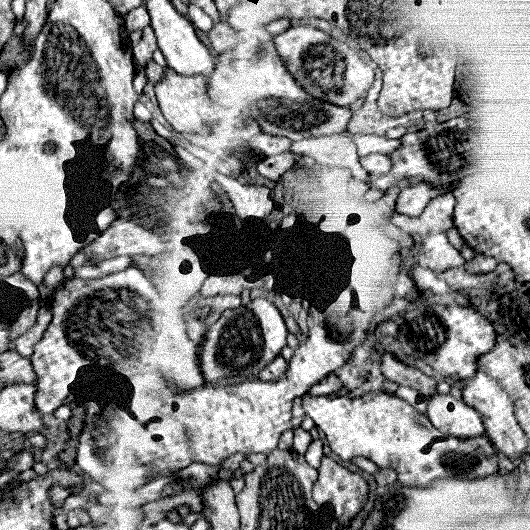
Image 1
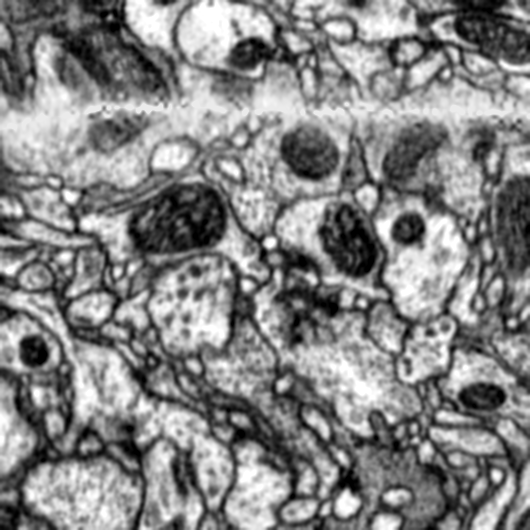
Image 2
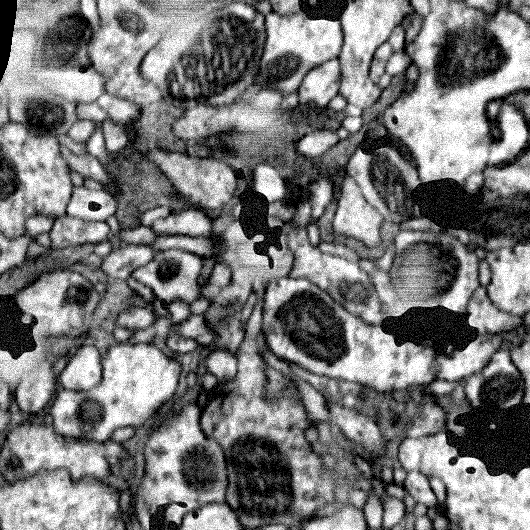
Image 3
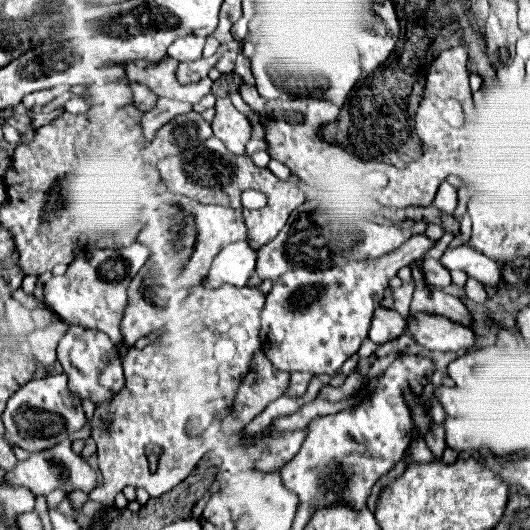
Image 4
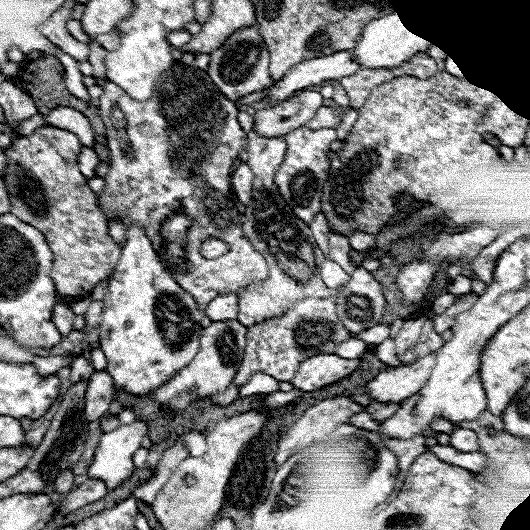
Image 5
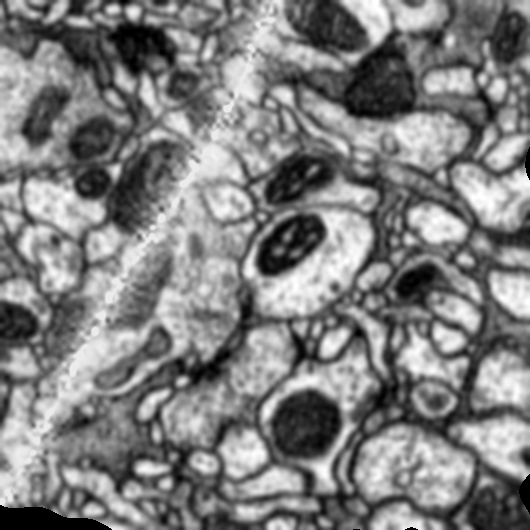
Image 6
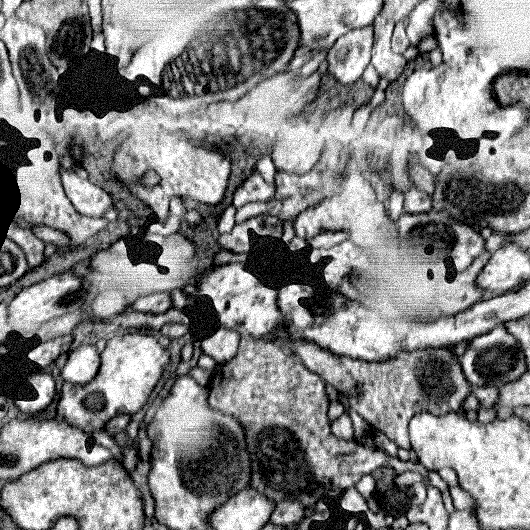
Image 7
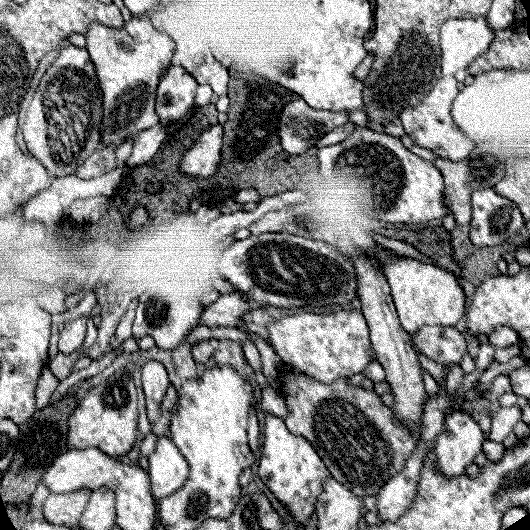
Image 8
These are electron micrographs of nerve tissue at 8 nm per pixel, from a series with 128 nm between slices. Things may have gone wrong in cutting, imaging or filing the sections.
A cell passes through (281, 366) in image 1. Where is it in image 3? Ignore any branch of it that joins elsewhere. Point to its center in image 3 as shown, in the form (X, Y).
(193, 327)

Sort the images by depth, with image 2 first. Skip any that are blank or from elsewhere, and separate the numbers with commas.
2, 4, 6, 5, 7, 3, 8, 1

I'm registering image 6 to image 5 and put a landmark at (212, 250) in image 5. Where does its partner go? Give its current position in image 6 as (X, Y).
(202, 245)

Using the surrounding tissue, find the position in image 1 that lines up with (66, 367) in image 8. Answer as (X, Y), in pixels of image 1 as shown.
(458, 262)

